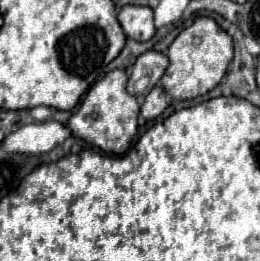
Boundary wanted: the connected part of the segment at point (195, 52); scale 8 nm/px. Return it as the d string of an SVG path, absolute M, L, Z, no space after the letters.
M196 17L194 23L180 31L168 47L170 65L162 75L162 87L174 99L194 99L208 93L222 81L228 63L232 61L232 49L234 41L230 39L230 35L226 35L226 31L222 31L222 27L218 27L212 17Z

